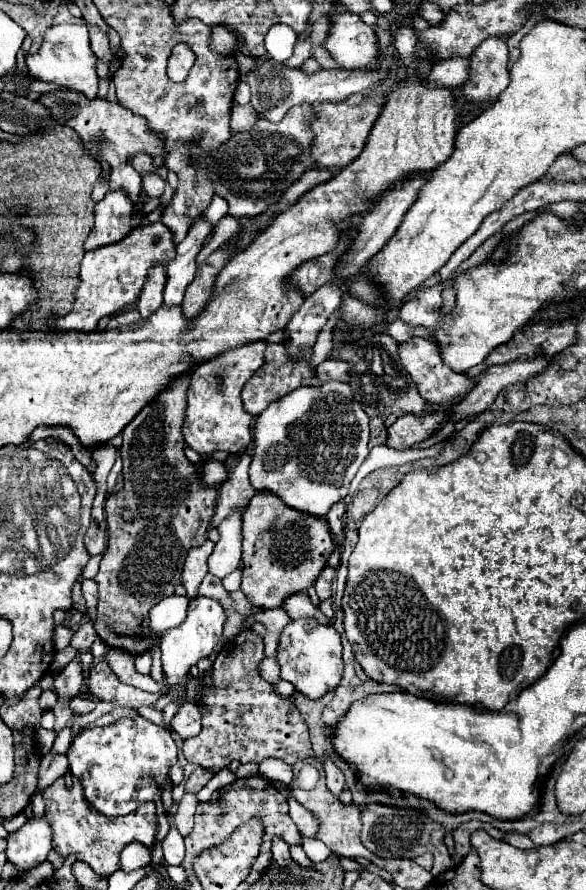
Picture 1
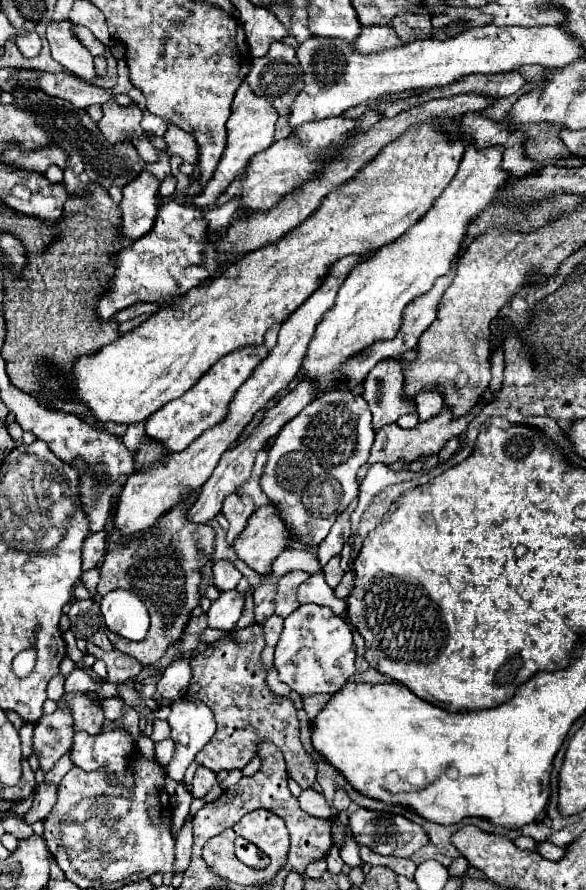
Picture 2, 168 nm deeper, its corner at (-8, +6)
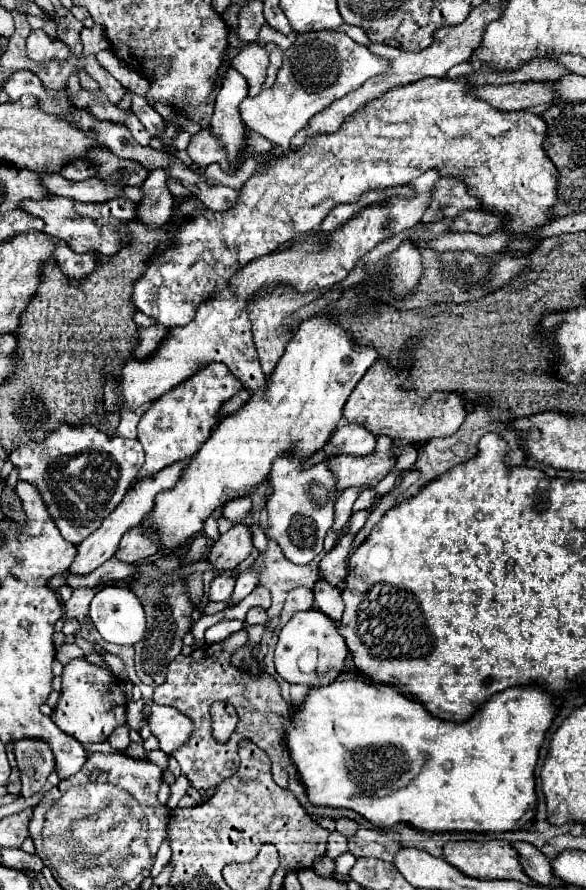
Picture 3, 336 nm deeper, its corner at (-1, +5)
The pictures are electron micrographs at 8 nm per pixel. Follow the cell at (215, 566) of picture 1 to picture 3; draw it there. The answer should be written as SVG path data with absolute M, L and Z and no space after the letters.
M219 574L213 578L211 588L209 588L209 602L219 602L219 600L227 600L231 596L231 590L235 586L235 578L231 574Z

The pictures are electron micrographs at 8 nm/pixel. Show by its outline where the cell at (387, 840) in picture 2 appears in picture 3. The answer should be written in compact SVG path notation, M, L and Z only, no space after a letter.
M359 828L357 834L351 836L349 840L349 852L355 858L373 856L383 862L391 862L399 850L401 850L401 844L397 842L397 834L389 830Z

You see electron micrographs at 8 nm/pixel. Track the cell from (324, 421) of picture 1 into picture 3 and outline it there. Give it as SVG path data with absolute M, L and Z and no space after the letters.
M281 456L273 464L271 486L273 496L267 502L269 512L269 536L275 538L283 550L283 554L293 564L309 564L321 550L323 538L333 524L333 502L339 496L335 490L335 478L331 470L327 470L329 460L303 470L305 460L295 460L291 456Z

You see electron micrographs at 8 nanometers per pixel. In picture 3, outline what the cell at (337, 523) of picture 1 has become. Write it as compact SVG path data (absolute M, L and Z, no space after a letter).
M347 488L339 494L339 498L335 500L335 520L333 520L333 526L331 530L327 532L325 536L325 550L329 552L337 540L337 534L341 532L341 528L345 526L345 522L349 520L351 516L351 506L355 504L355 500L359 498L359 488Z

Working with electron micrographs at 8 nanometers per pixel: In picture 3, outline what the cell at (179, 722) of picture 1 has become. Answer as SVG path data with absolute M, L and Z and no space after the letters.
M151 706L151 714L147 724L151 734L159 740L159 750L171 754L179 746L183 746L191 736L191 720L183 716L179 710L171 710L173 706Z

